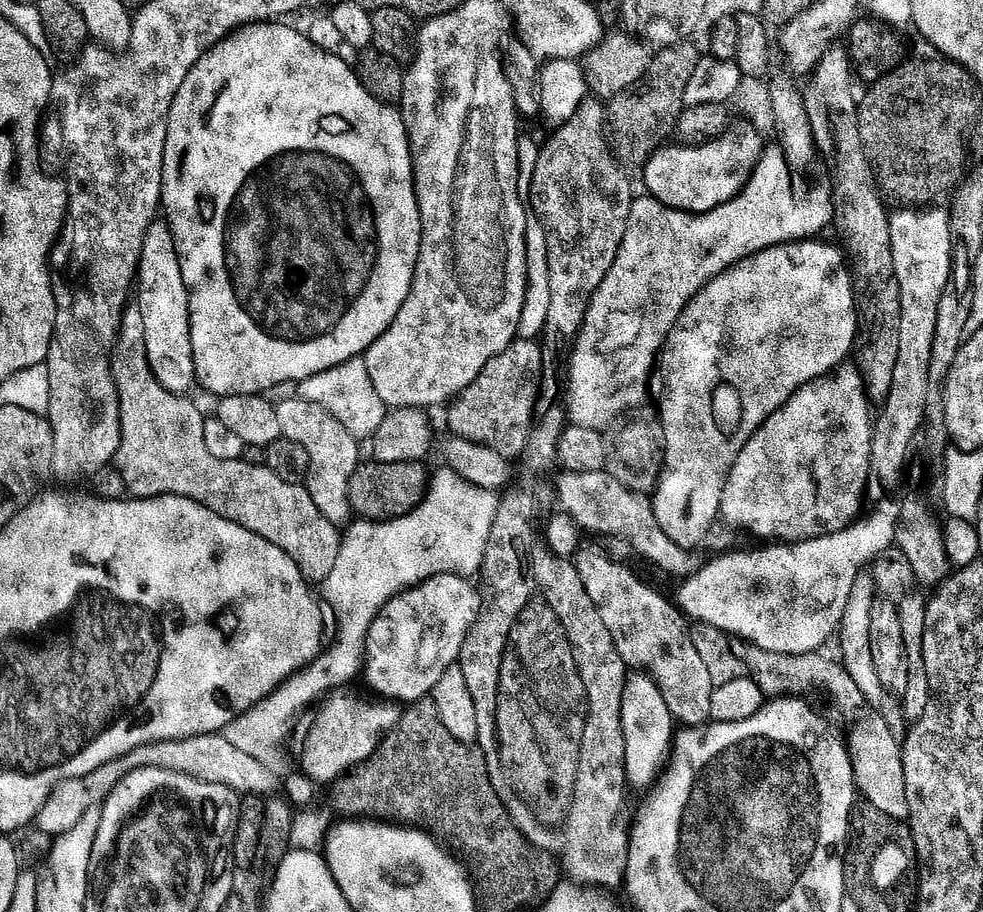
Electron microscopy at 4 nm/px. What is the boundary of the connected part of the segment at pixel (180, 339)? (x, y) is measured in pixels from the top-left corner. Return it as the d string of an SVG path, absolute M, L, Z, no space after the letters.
M164 238L160 240L157 244L149 243L145 247L143 254L143 263L141 263L140 271L138 273L138 292L140 288L140 316L139 319L144 325L144 341L146 342L146 350L148 351L148 361L150 366L154 370L154 374L158 378L160 385L165 388L168 392L172 393L173 396L183 397L184 392L188 392L192 387L197 387L198 381L196 378L196 367L192 361L192 318L188 310L188 287L184 285L184 279L182 278L182 266L180 265L180 255L176 252L176 243L171 240L171 238Z

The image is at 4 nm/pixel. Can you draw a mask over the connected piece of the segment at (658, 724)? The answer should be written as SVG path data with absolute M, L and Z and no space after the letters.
M632 674L625 679L622 706L622 734L626 746L627 783L655 785L661 779L670 757L673 755L672 726L674 719L658 686L647 674Z

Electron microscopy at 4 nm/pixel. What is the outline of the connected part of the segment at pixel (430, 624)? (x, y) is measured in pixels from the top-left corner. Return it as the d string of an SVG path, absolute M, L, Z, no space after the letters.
M438 575L426 581L422 586L422 592L425 594L424 602L428 605L425 612L420 616L400 619L386 639L381 636L380 631L373 631L368 640L364 668L364 676L367 676L369 686L376 693L406 704L424 698L429 699L440 688L440 684L450 677L450 673L459 663L461 652L472 635L482 610L479 593L475 593L469 587L471 585L467 579L454 575Z

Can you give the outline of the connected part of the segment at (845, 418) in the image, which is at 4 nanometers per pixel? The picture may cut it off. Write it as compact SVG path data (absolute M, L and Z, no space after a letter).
M845 362L834 372L820 377L805 388L799 388L791 400L780 411L775 412L758 431L752 435L752 441L742 450L742 454L736 460L736 465L728 475L728 485L724 490L724 498L720 507L720 516L732 528L745 528L756 536L765 536L768 542L797 542L818 539L820 536L833 535L853 524L853 521L861 515L860 503L865 503L866 489L868 487L868 471L870 470L870 450L872 449L872 430L874 418L868 414L870 401L864 393L864 383L859 372L851 363Z

